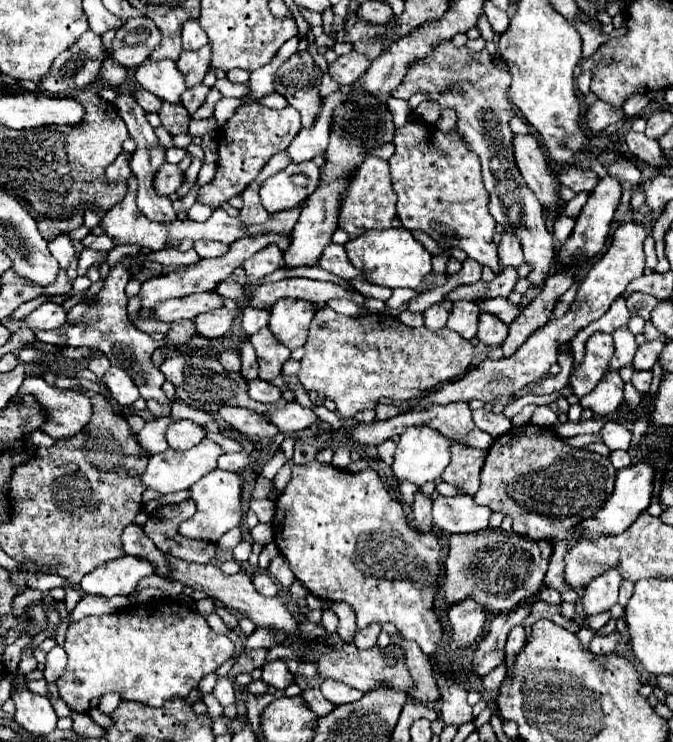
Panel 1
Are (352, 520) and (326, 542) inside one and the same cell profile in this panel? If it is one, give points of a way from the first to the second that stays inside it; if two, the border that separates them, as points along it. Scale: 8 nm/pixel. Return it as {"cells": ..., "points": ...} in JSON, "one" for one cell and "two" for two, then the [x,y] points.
{"cells":"one","points":[[339,533]]}

